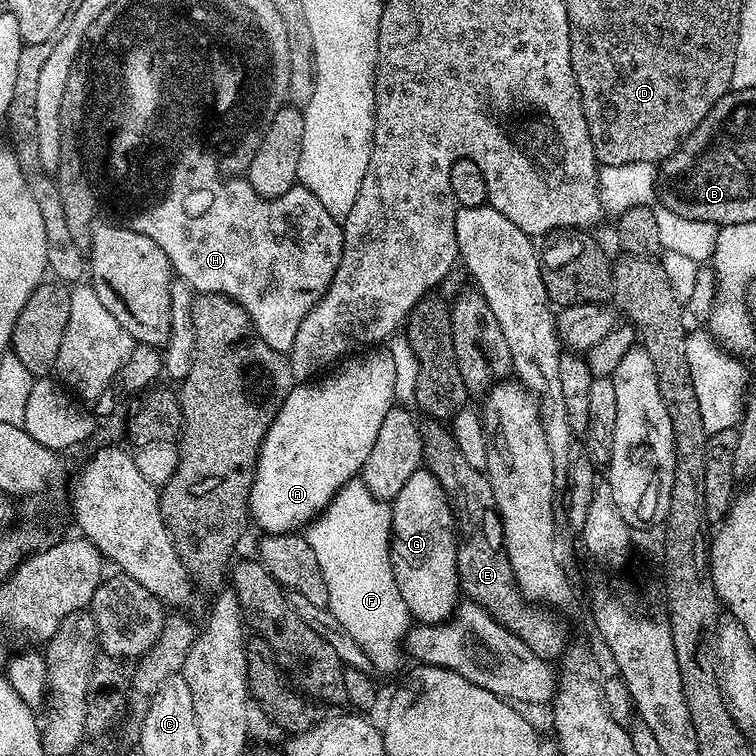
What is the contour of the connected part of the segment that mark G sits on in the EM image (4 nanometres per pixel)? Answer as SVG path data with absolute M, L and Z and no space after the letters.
M420 467L417 472L410 474L410 479L402 485L402 490L390 502L390 522L392 524L392 569L394 570L394 582L398 586L398 594L402 594L402 602L406 602L408 615L413 621L424 624L441 624L444 620L451 620L457 604L461 603L462 596L460 590L460 579L458 578L458 566L456 565L456 520L452 516L452 508L448 504L446 494L434 478L434 474L429 472L427 467Z

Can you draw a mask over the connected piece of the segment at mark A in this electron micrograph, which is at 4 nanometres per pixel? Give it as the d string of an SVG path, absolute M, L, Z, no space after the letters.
M380 350L369 351L372 352L369 356L353 355L351 358L345 359L339 367L335 370L329 371L327 374L321 375L315 382L297 383L290 390L288 397L282 402L282 406L278 410L278 414L274 418L274 422L266 430L266 438L262 442L260 453L258 454L258 462L256 463L256 480L252 483L252 489L248 495L248 511L251 519L254 521L254 524L257 524L257 526L261 528L259 530L261 533L295 533L297 530L303 529L305 525L315 520L316 517L319 516L325 508L327 508L328 504L336 497L336 492L342 485L347 484L349 480L359 477L361 473L363 473L366 458L370 458L370 450L374 446L376 439L378 439L378 430L382 426L382 418L386 418L388 411L394 407L394 360L387 350L381 350L381 352L376 351Z

